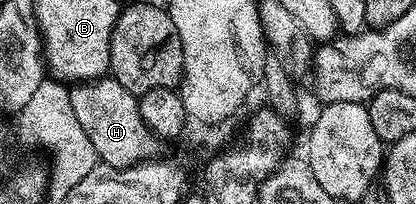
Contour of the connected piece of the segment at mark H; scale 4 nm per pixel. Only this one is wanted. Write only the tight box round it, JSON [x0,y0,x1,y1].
[70,78,158,168]

